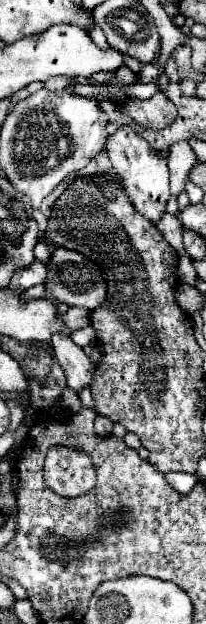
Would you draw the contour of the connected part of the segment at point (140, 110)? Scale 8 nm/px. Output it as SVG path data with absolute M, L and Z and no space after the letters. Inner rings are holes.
M157 91L157 95L153 95L151 99L145 99L145 101L131 97L119 109L129 113L133 117L133 121L137 121L139 125L153 127L153 129L167 127L177 117L175 105L161 91Z

